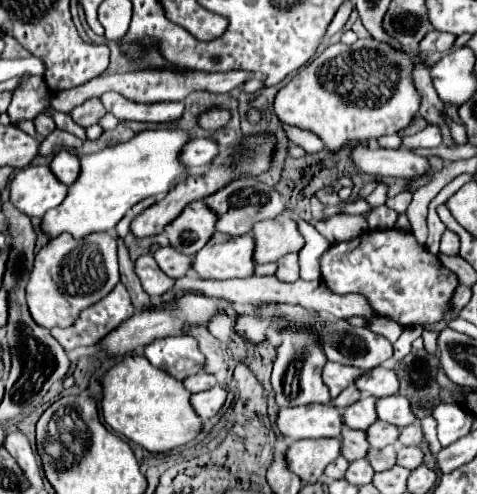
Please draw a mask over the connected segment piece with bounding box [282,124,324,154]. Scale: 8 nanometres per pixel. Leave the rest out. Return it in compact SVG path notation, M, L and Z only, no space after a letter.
M282 124L282 128L286 132L286 138L292 144L304 148L310 154L320 152L324 148L324 142L320 142L320 138L314 132L308 132L308 130L302 130L302 128L296 128L296 126L288 126L288 124Z

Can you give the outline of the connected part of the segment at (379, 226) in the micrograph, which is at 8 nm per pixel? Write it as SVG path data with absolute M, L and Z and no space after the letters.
M380 206L376 210L370 210L370 212L362 214L362 216L368 220L370 230L388 230L388 228L394 228L398 212L390 210L388 206Z

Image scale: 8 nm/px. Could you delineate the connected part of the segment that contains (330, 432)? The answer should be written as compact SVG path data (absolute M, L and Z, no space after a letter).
M306 404L298 408L282 408L278 414L278 430L290 438L332 438L344 428L342 412L332 404Z

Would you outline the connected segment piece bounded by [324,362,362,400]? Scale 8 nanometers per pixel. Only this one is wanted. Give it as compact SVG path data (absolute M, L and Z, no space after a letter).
M328 362L328 364L324 366L324 382L326 382L326 386L330 388L332 400L334 400L344 388L348 388L350 384L354 384L360 376L362 376L362 370L360 370L360 368L354 368L354 366L340 366L340 364L336 364L336 362Z

